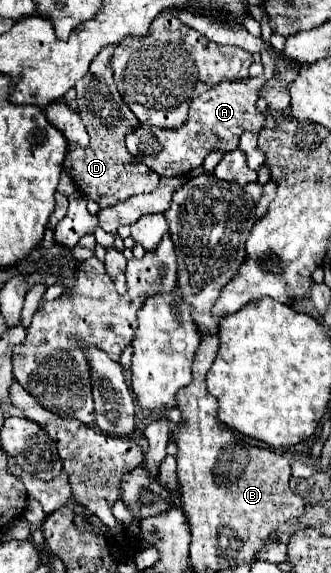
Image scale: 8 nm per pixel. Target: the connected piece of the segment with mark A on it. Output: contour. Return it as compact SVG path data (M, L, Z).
M262 52L261 63L264 66L264 74L250 78L246 82L220 82L202 96L194 98L190 104L190 116L182 128L166 132L164 128L140 126L134 130L134 134L126 136L126 148L134 156L138 156L142 164L152 168L160 176L176 176L194 170L202 166L206 154L212 150L220 152L236 150L242 132L250 130L258 134L266 124L266 114L256 108L256 100L258 100L258 88L262 88L266 80L274 74L272 55Z

